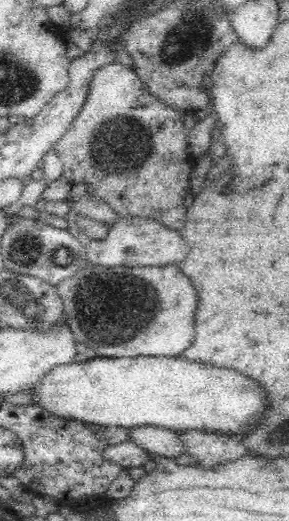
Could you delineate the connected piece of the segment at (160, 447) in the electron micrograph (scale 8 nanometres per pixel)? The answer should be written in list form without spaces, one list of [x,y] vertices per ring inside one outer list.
[[[142,426],[127,428],[130,438],[127,441],[139,445],[144,451],[158,456],[174,459],[186,455],[186,447],[178,434],[172,430],[158,426]]]

